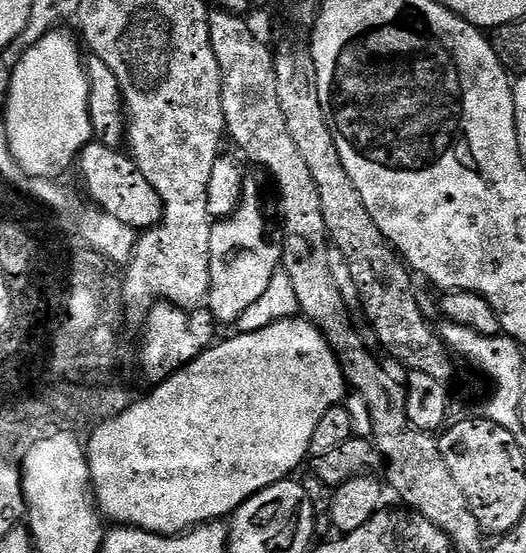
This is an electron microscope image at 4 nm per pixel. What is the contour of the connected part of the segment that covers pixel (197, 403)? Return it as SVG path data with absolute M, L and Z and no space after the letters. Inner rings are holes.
M294 318L291 320L280 320L275 322L271 326L267 326L263 330L255 330L254 332L241 332L236 334L230 340L225 340L214 343L212 346L205 349L200 356L196 356L190 364L186 364L185 367L180 368L179 371L174 372L169 379L164 380L163 383L156 385L152 389L153 393L150 396L145 396L142 400L134 399L130 403L129 408L125 413L119 414L118 417L106 420L104 423L98 423L92 430L93 437L87 440L87 455L89 458L89 469L93 474L93 491L97 497L97 506L101 510L102 517L108 518L109 516L113 519L112 523L117 526L128 526L131 528L142 528L145 532L158 532L161 536L175 536L178 534L184 534L202 524L210 522L221 522L226 518L232 517L233 513L241 507L245 501L249 500L257 492L262 492L264 488L271 487L272 484L278 484L279 481L292 477L293 471L300 466L301 463L306 463L307 457L309 456L309 447L311 446L311 434L315 434L315 426L319 426L319 418L323 418L323 414L327 414L327 410L331 410L334 406L342 403L341 395L347 392L347 381L345 379L345 371L341 369L341 363L337 360L336 353L333 352L333 347L330 346L324 333L321 332L320 328L317 328L312 321L304 318Z

